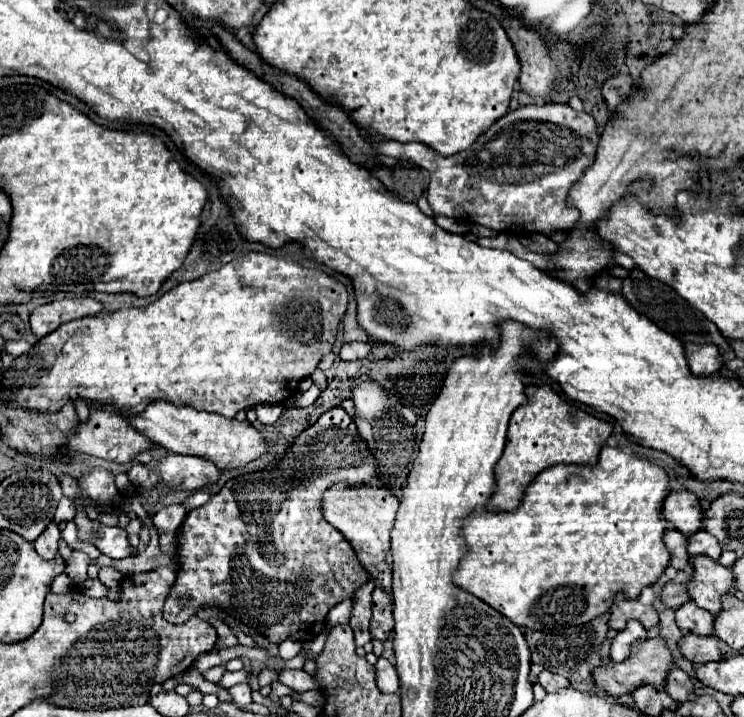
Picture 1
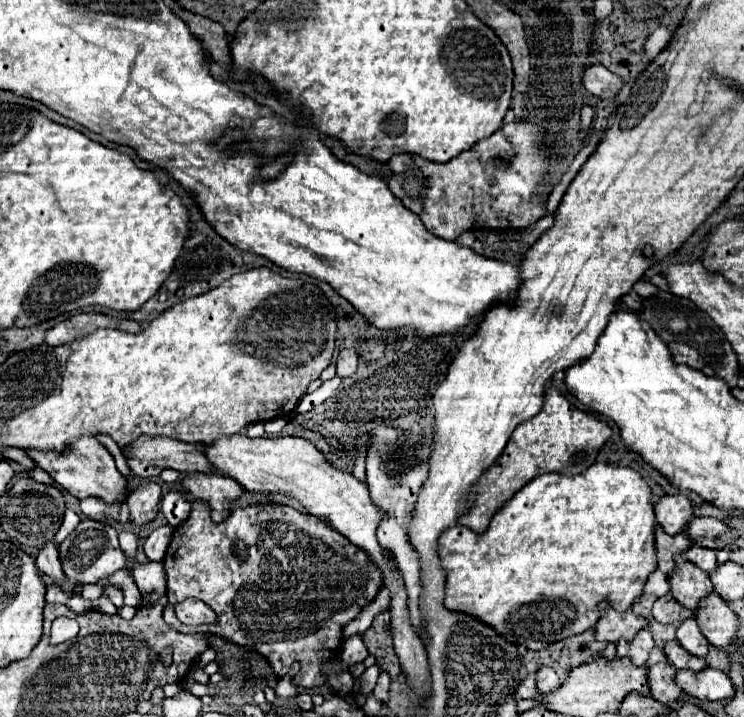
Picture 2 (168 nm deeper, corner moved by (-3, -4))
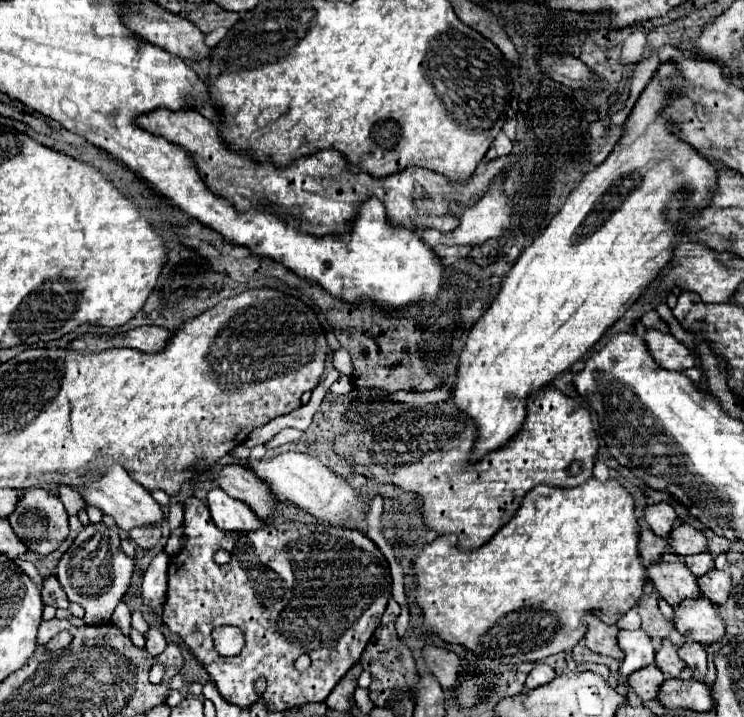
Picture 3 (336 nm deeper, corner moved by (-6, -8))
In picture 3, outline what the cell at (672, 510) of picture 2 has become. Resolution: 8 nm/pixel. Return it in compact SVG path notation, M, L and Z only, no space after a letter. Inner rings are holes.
M660 502L660 504L652 504L644 508L644 520L648 522L650 530L662 538L666 538L676 522L676 512L670 504Z

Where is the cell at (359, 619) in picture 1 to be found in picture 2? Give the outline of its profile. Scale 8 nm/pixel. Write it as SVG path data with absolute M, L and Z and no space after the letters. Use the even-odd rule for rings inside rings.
M353 634L349 638L345 638L343 648L341 648L341 662L345 668L361 662L367 658L367 646L363 644L363 636L361 634Z

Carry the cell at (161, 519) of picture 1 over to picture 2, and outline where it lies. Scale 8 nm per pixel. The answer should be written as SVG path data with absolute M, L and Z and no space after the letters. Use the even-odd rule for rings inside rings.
M169 524L153 530L153 532L149 534L149 538L145 540L145 544L143 544L147 558L149 558L149 560L163 560L171 536L173 536L173 526L169 526Z

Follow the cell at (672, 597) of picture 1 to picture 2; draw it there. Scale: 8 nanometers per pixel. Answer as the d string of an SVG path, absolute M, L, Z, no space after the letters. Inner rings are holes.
M667 592L667 594L661 596L661 598L657 598L655 604L653 604L653 618L655 618L657 622L663 622L663 624L675 624L675 626L679 626L685 618L689 618L689 616L693 616L693 614L695 614L695 612L689 610L689 608L685 608L685 606L681 606L681 604L671 596L671 592Z

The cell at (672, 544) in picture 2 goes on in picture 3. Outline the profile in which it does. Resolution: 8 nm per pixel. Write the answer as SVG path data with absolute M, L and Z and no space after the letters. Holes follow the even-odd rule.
M640 524L640 542L638 542L638 554L642 564L650 564L660 560L660 556L666 552L668 542L660 536L656 536L650 528L646 528L644 524Z

